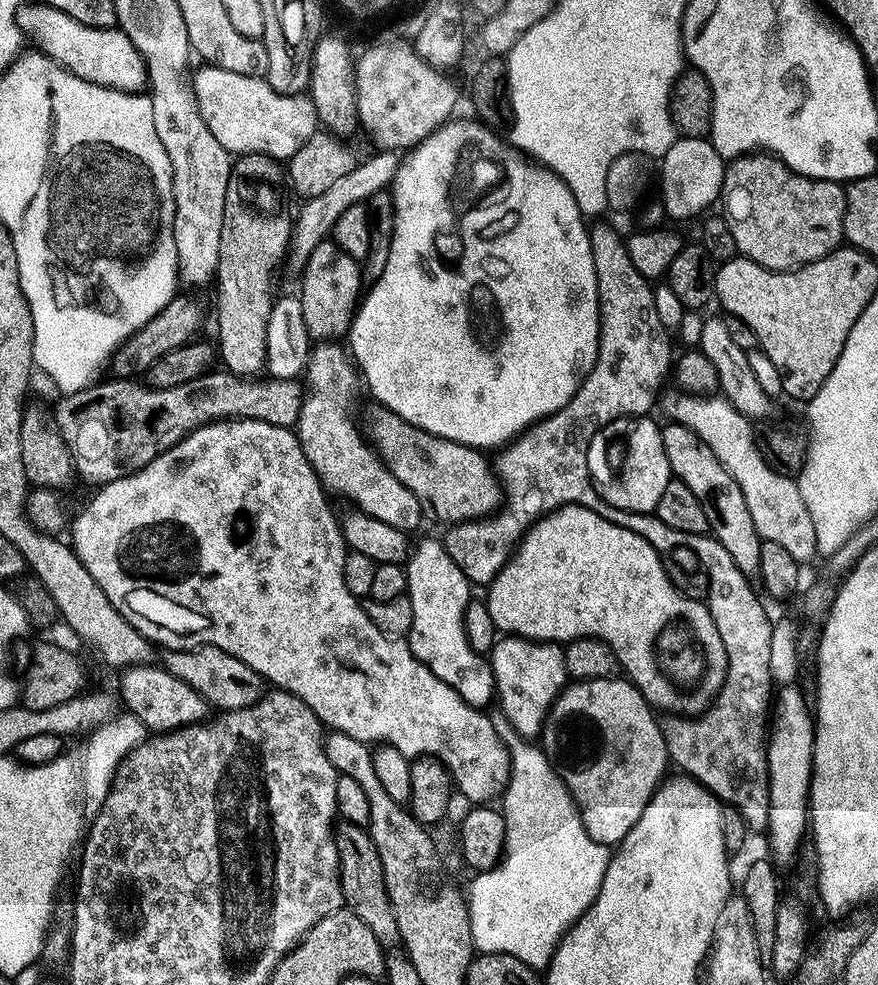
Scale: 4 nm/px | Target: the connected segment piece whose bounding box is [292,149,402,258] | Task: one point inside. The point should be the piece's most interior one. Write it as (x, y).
(314, 223)

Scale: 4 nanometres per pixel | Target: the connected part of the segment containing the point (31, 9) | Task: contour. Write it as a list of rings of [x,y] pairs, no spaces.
[[[43,2],[25,3],[16,16],[21,33],[33,40],[35,47],[44,55],[55,60],[86,82],[94,82],[103,88],[116,88],[119,92],[140,94],[148,84],[148,68],[140,51],[130,42],[130,38],[119,27],[95,28],[86,26],[66,14],[62,10],[54,10]]]

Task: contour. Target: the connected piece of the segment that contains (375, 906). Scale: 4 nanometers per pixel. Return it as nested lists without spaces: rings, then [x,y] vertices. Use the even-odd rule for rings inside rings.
[[[341,823],[334,832],[336,848],[340,854],[340,893],[347,911],[358,914],[362,922],[374,930],[381,945],[399,945],[401,943],[398,922],[394,914],[394,906],[386,888],[386,878],[382,870],[382,858],[378,858],[378,850],[371,836],[363,828],[355,824]]]

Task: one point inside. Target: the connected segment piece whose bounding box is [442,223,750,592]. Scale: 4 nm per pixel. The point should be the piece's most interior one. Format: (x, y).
(546, 466)

